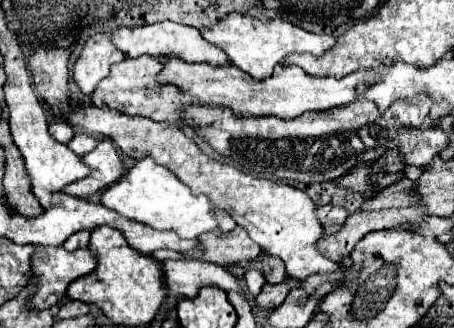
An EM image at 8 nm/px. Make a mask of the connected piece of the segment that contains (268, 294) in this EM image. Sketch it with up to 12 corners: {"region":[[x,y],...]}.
{"region":[[286,278],[280,284],[262,286],[256,302],[272,310],[284,302],[298,278]]}

